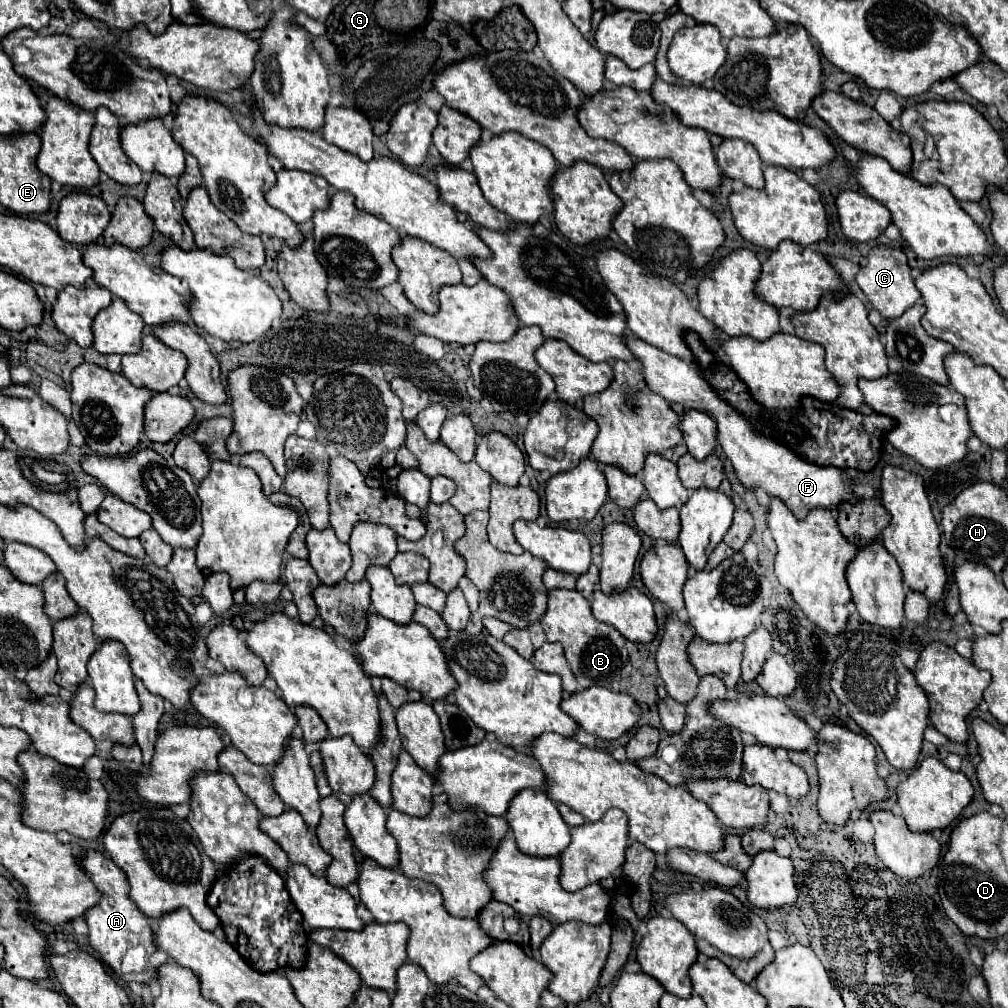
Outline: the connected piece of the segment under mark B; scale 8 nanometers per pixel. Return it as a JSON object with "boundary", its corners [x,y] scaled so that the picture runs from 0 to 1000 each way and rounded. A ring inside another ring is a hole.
{"boundary":[[[547,585],[545,601],[541,611],[537,613],[537,621],[545,637],[559,639],[563,657],[574,677],[574,683],[604,681],[608,675],[616,673],[616,663],[624,655],[620,633],[608,621],[590,615],[582,593],[578,593],[572,585]]]}

